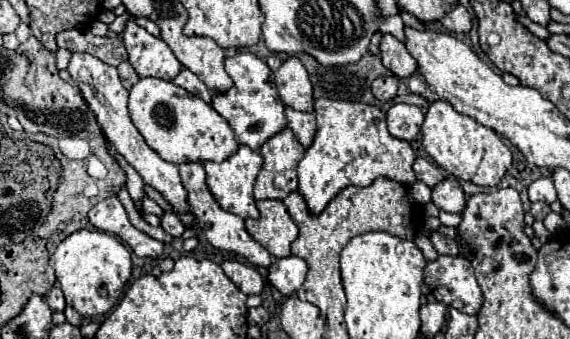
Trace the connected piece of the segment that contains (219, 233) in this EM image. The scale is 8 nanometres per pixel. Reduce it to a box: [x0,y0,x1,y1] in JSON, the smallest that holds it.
[179,162,271,266]

